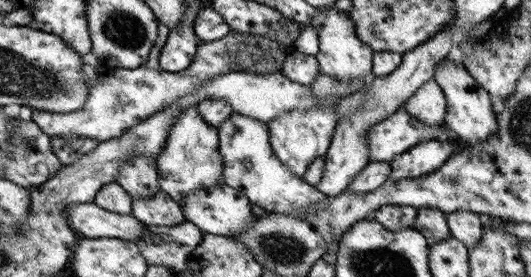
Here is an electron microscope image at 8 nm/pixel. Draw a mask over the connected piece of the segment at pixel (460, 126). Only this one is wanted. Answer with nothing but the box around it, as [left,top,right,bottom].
[432,56,497,144]

